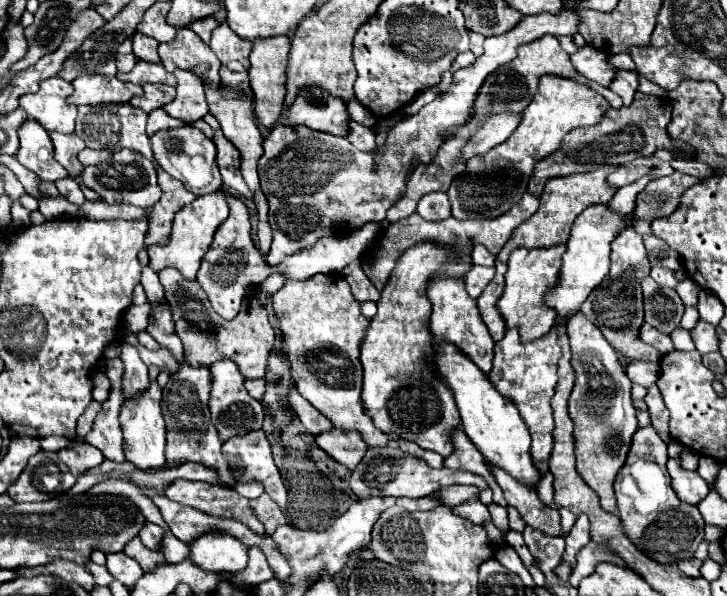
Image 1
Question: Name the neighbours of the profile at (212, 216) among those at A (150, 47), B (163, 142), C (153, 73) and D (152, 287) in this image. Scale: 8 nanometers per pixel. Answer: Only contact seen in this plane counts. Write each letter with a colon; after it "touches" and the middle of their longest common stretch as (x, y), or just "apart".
A: apart
B: touches (208, 193)
C: apart
D: touches (151, 267)

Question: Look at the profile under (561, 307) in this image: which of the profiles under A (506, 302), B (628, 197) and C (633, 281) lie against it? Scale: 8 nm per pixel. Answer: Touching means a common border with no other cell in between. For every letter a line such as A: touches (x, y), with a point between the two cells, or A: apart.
A: touches (554, 285)
B: touches (615, 213)
C: touches (608, 268)

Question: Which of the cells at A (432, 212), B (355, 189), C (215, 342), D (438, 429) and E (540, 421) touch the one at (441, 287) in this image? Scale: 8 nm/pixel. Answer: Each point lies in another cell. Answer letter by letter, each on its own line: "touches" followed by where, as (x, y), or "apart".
A: apart
B: apart
C: apart
D: touches (430, 300)
E: touches (492, 358)

